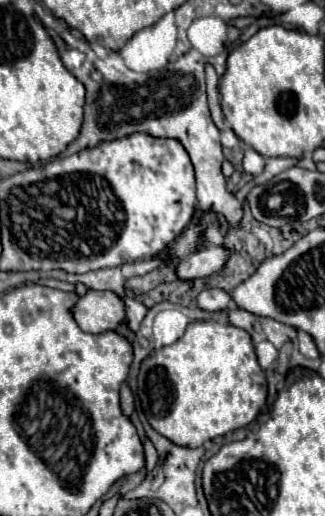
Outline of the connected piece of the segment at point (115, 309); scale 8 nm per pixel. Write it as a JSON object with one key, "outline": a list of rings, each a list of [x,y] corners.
{"outline":[[[89,290],[77,300],[73,314],[81,330],[101,334],[115,330],[125,320],[125,302],[115,292]]]}

